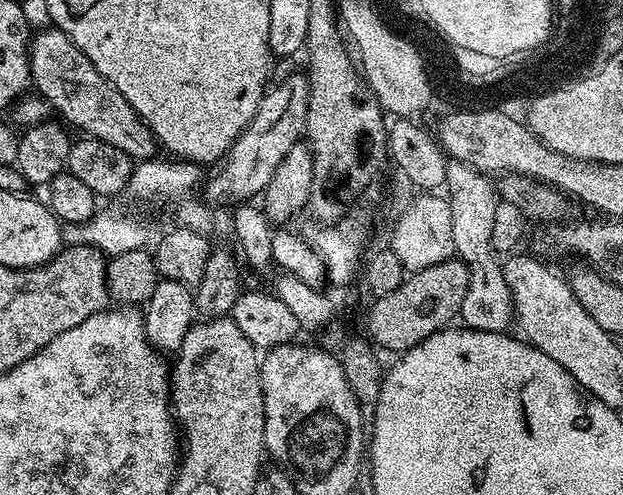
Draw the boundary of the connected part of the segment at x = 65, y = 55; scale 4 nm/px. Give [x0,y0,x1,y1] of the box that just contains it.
[29,27,159,161]

